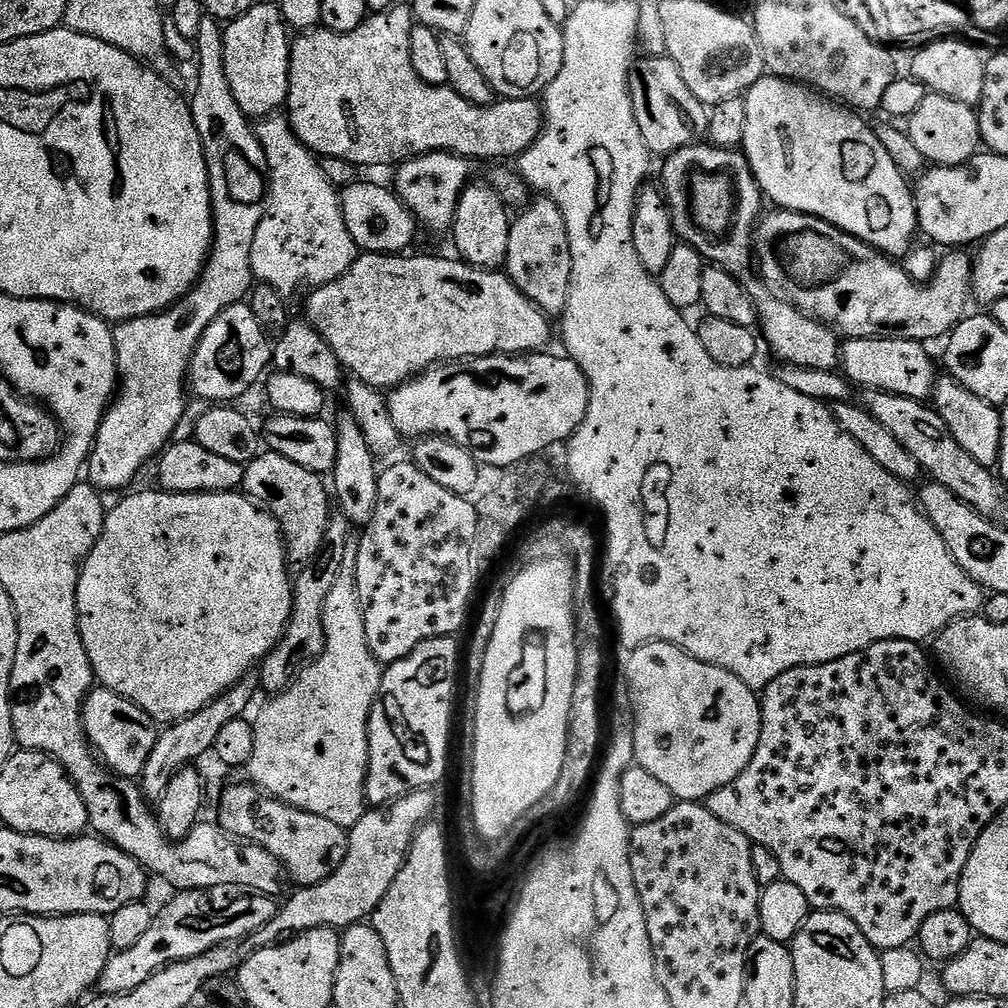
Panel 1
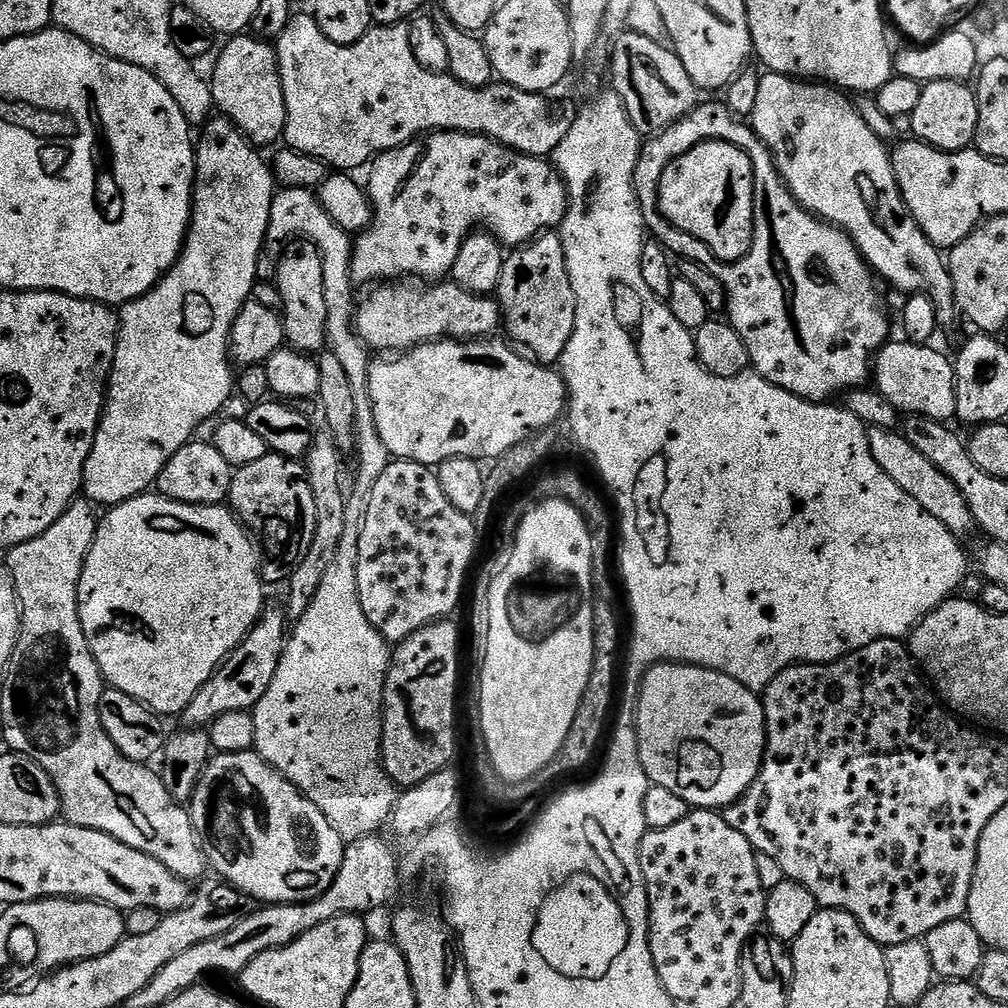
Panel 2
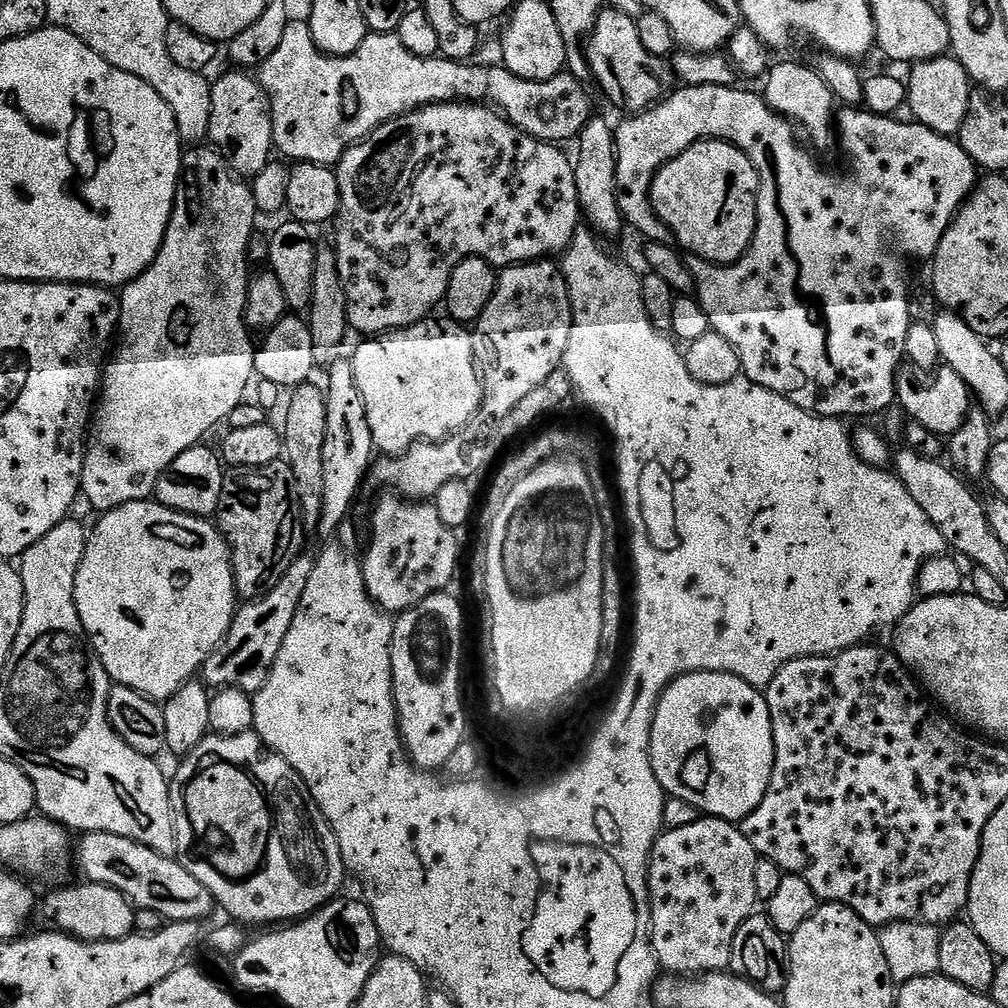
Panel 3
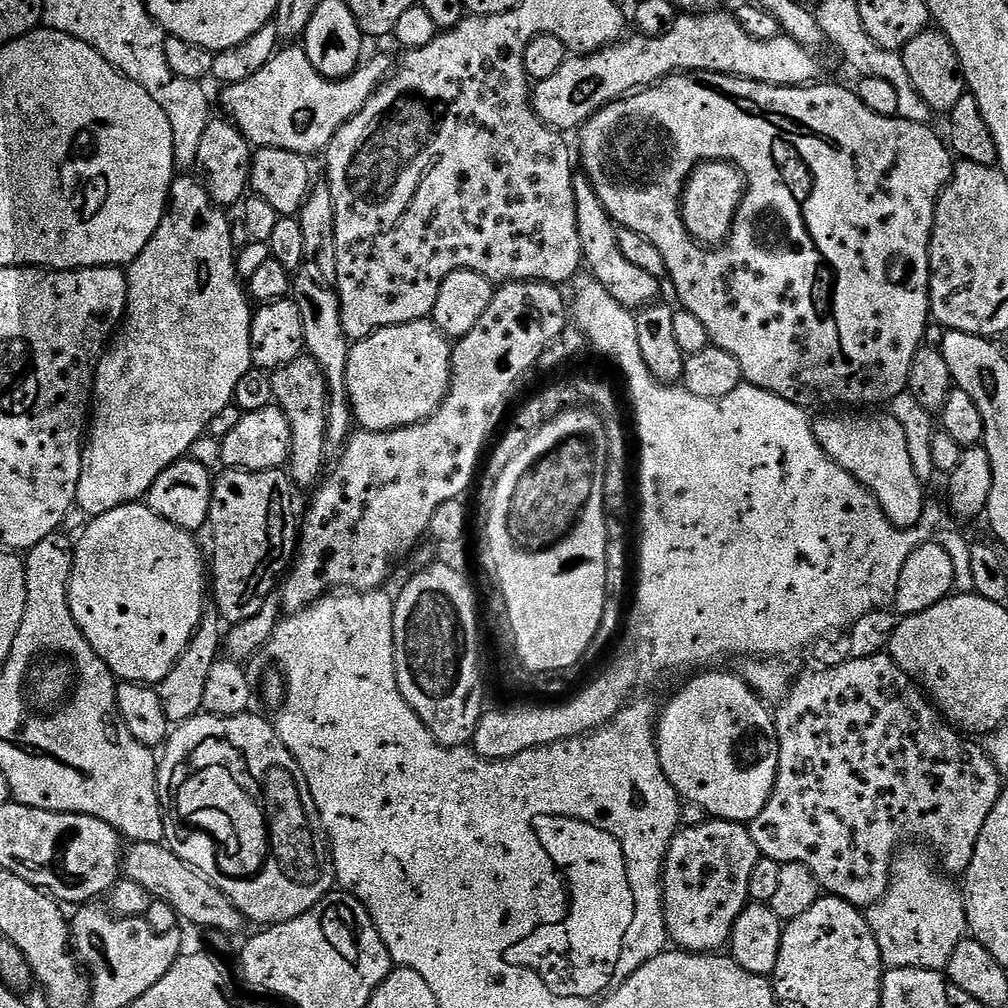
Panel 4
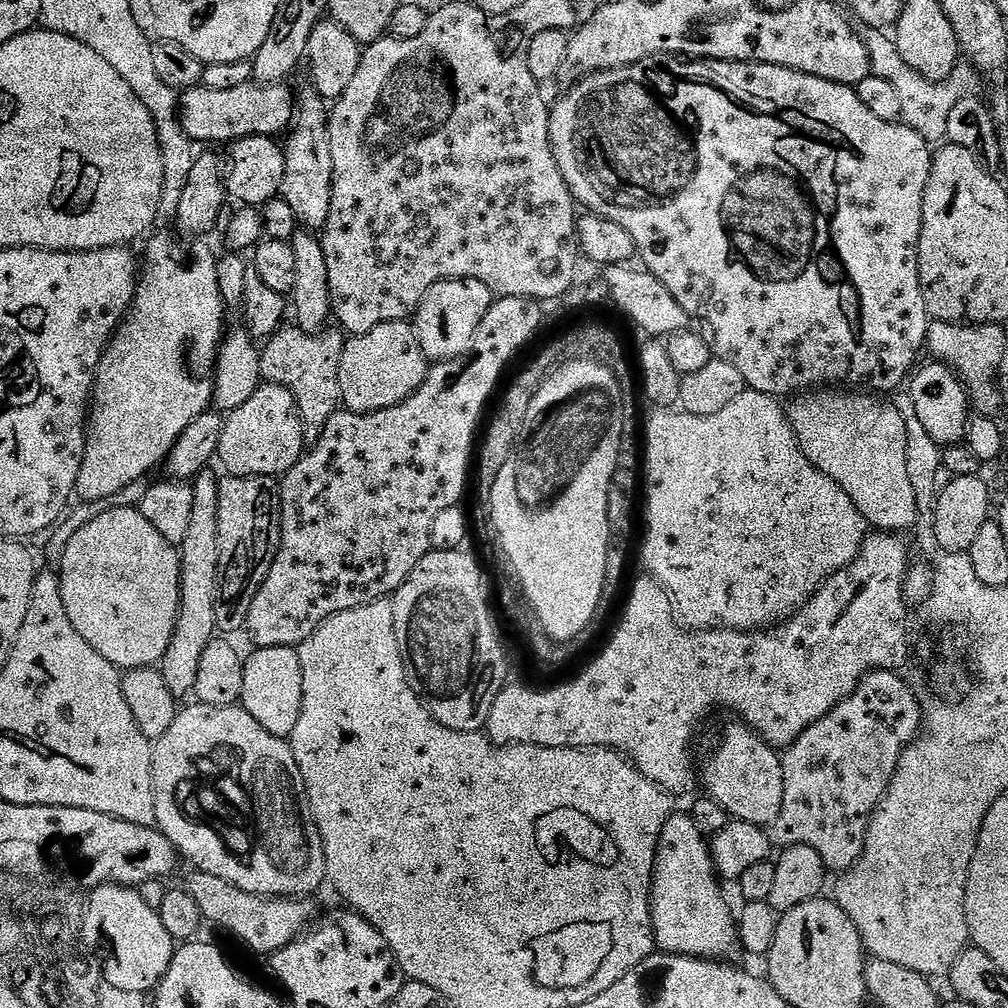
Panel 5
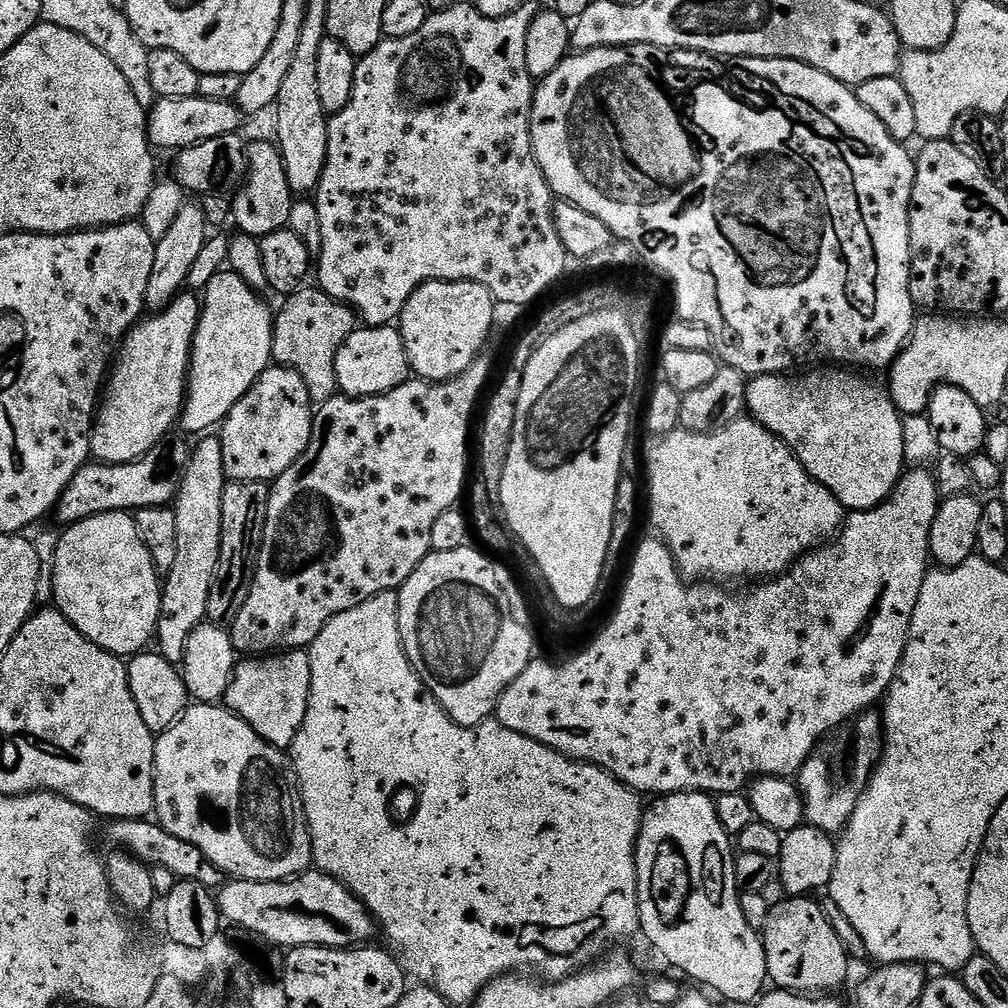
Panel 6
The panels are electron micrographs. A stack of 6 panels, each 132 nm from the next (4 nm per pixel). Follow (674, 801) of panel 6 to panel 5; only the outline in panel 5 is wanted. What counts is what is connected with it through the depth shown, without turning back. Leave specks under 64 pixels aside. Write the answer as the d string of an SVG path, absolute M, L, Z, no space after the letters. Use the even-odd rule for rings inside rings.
M673 814L660 835L656 851L656 869L652 875L652 929L656 935L656 947L670 956L698 956L701 958L728 958L738 944L734 908L728 905L720 889L721 877L712 860L709 841L698 830L691 815Z

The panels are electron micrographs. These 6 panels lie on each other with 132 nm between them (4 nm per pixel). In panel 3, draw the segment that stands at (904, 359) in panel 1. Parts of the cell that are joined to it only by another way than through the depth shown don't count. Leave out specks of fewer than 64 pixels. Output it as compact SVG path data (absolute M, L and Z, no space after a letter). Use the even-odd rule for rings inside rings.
M940 366L935 369L934 375L933 380L928 380L929 373L925 369L901 367L896 375L896 400L911 423L926 426L926 430L934 430L934 434L947 438L968 421L968 414L974 407L974 397L966 382L962 382L958 370Z

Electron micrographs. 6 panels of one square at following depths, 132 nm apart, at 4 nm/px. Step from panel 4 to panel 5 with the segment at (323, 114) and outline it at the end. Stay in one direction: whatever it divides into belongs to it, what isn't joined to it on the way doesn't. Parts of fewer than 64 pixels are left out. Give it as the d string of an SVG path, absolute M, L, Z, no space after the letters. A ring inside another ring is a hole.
M253 82L234 90L210 90L206 87L187 88L180 96L182 130L200 146L216 146L247 136L279 137L292 126L294 92L287 83L261 84Z

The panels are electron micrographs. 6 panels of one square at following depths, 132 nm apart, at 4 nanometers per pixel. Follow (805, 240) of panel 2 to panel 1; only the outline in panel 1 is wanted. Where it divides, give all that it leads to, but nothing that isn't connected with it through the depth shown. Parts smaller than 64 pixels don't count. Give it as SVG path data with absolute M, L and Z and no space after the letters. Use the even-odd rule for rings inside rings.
M697 142L673 152L663 161L663 164L664 169L660 172L658 184L663 191L666 206L670 210L670 218L676 231L677 241L689 244L691 248L698 250L698 254L704 257L705 261L719 262L733 274L743 273L744 263L747 262L748 256L750 260L749 245L747 248L746 245L739 244L736 240L730 241L729 244L723 244L723 239L704 232L692 216L692 201L690 199L690 185L697 173L723 174L731 178L735 185L735 199L738 201L738 224L740 220L740 228L744 232L750 231L751 228L753 231L758 217L765 211L766 197L761 192L758 182L750 170L750 162L745 158L743 151L735 148L720 148L711 142ZM763 279L748 280L746 287L748 293L754 298L756 303L756 314L759 327L764 327L762 340L768 343L768 348L777 356L780 364L793 364L799 368L817 368L818 370L833 370L839 365L841 341L833 329L822 327L819 320L808 316L800 308L789 304L787 300L774 294L773 289L765 284ZM820 330L820 357L816 360L816 336L812 332Z

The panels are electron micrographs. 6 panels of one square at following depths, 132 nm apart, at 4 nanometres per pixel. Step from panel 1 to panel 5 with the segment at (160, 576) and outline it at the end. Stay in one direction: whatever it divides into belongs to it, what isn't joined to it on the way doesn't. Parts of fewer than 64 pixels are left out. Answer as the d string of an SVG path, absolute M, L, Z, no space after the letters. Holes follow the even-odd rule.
M135 507L112 508L109 512L98 513L89 524L82 525L69 538L68 545L63 545L58 563L62 602L66 602L66 614L70 614L74 630L78 630L78 634L82 634L82 638L86 638L86 642L90 642L90 646L94 646L94 650L98 650L98 654L106 658L106 662L110 662L118 669L151 668L159 665L170 646L170 638L174 638L174 628L180 613L180 554L177 545L166 542L166 538L162 538L162 534L158 534L158 530L154 530L154 526L150 526L150 522L146 522L146 518L142 518L142 514Z

